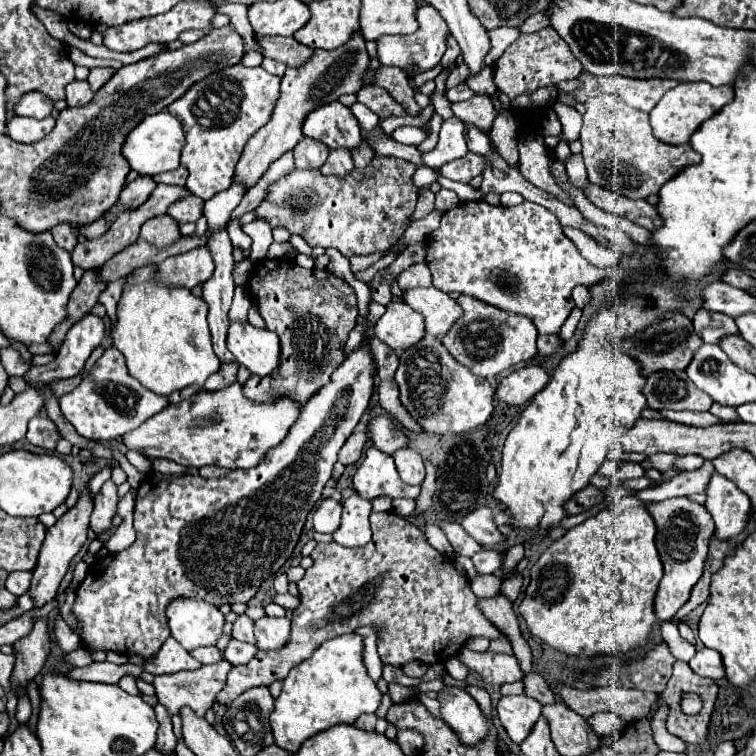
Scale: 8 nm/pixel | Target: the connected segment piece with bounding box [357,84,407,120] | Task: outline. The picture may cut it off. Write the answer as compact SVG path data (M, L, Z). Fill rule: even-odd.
M369 84L367 88L361 88L357 92L357 102L371 108L381 120L387 116L407 115L403 107L391 98L383 88L373 86L373 84Z

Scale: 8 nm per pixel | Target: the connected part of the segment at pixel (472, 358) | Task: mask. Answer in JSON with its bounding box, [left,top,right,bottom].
[443,296,539,380]

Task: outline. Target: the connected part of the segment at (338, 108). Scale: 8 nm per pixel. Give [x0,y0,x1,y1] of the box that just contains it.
[303,100,363,150]

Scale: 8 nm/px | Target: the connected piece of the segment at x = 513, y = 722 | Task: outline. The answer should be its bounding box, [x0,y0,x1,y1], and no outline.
[497,694,541,744]

